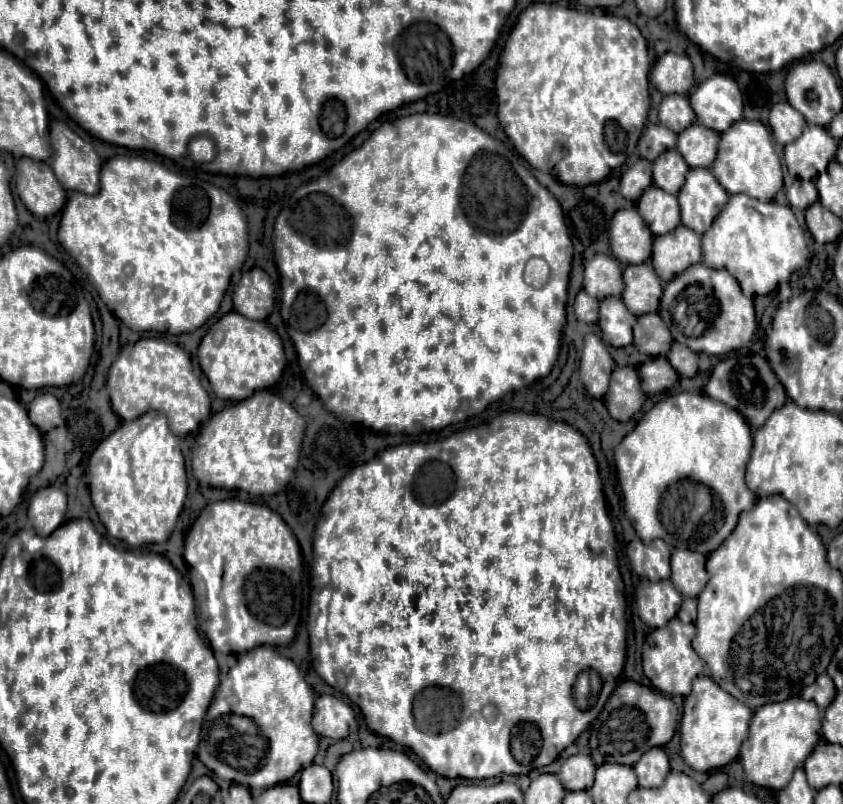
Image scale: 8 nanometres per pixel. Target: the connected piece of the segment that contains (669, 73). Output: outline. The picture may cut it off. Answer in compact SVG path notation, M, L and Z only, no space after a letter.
M665 53L649 73L649 81L663 93L685 95L693 87L693 65L687 55Z

